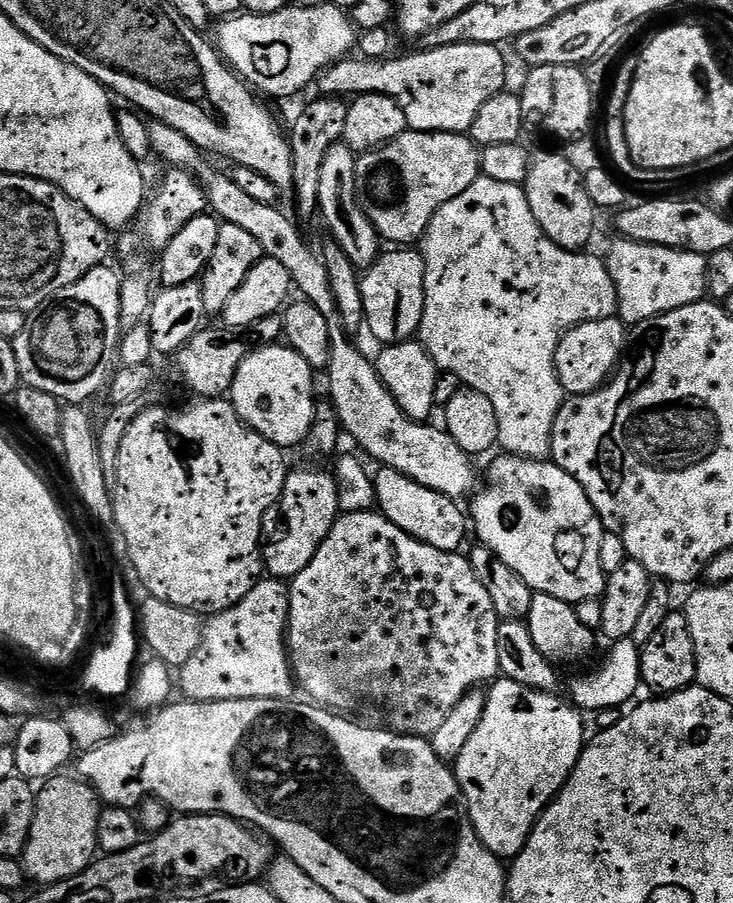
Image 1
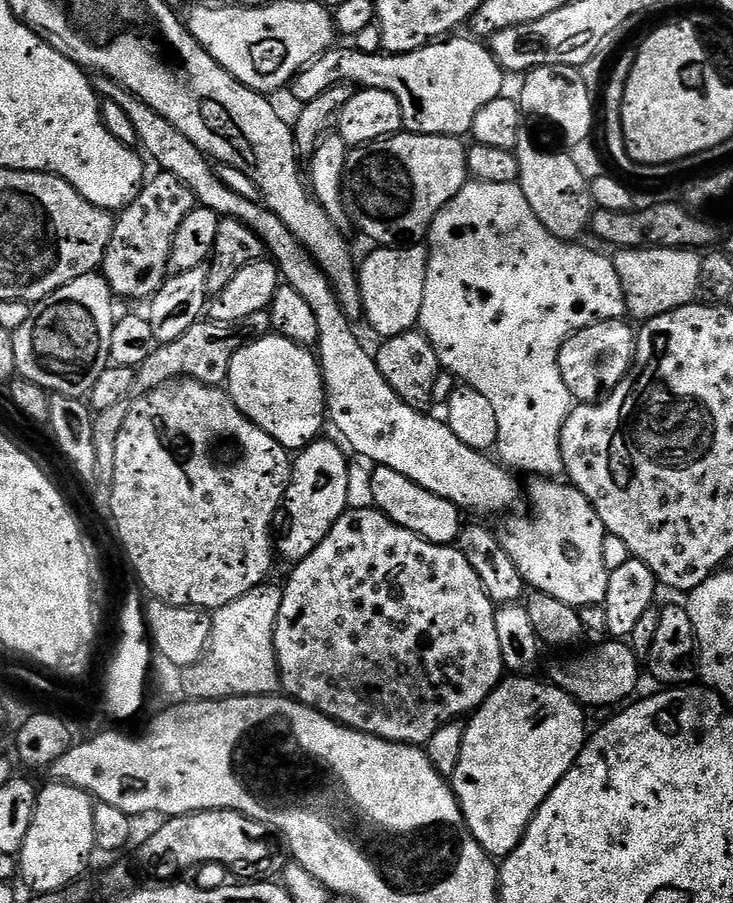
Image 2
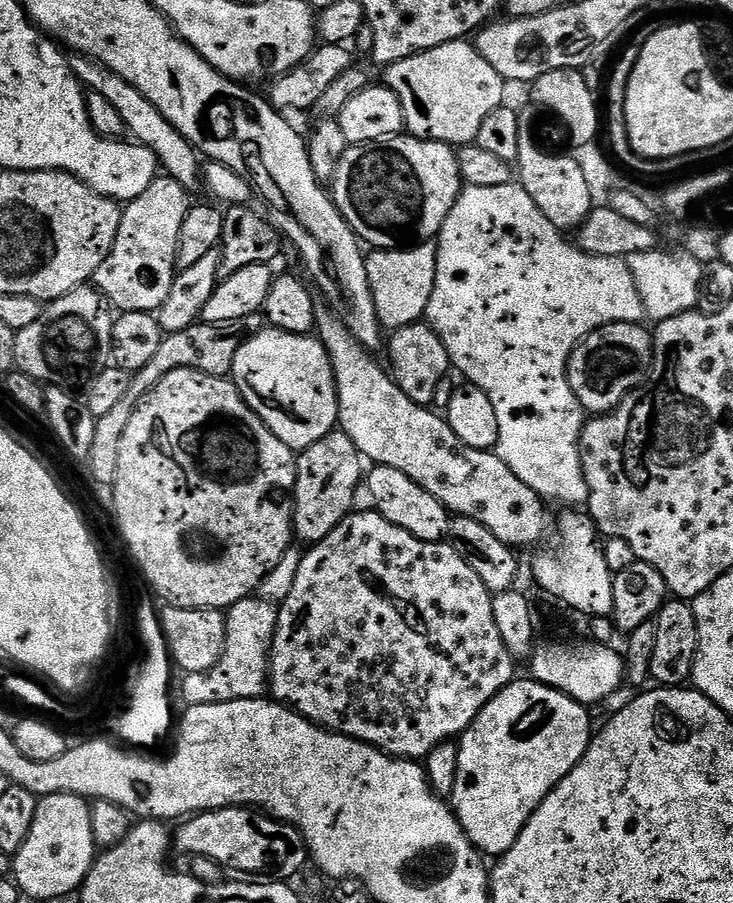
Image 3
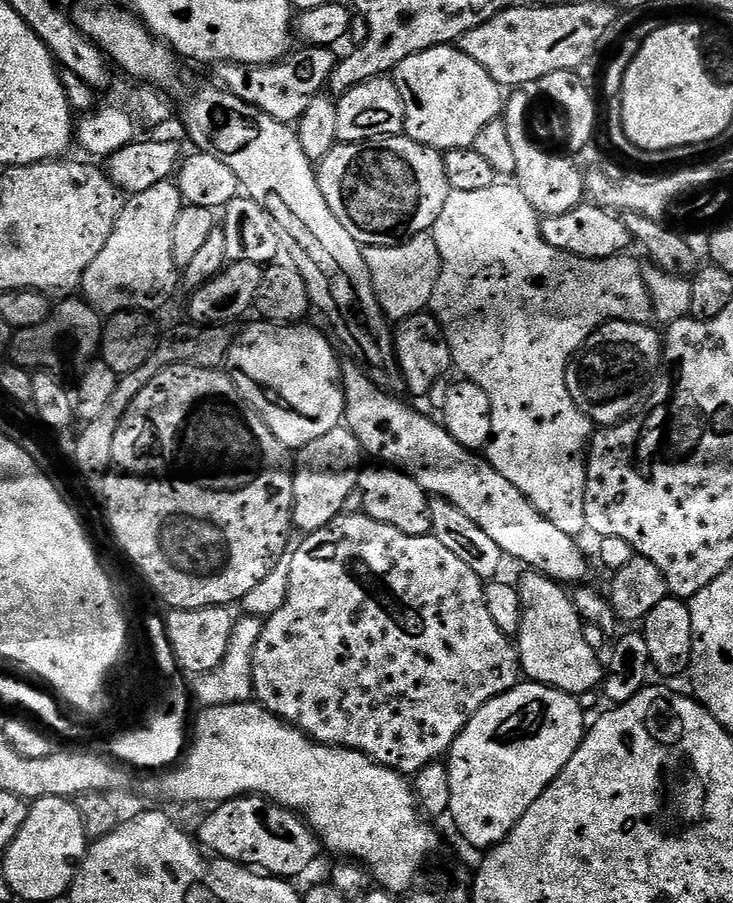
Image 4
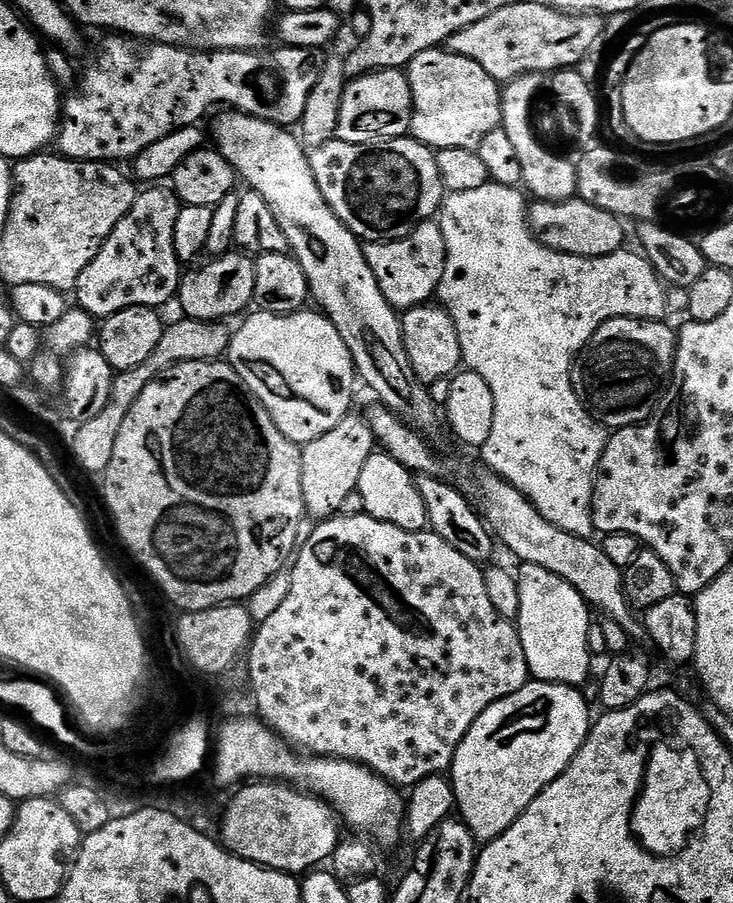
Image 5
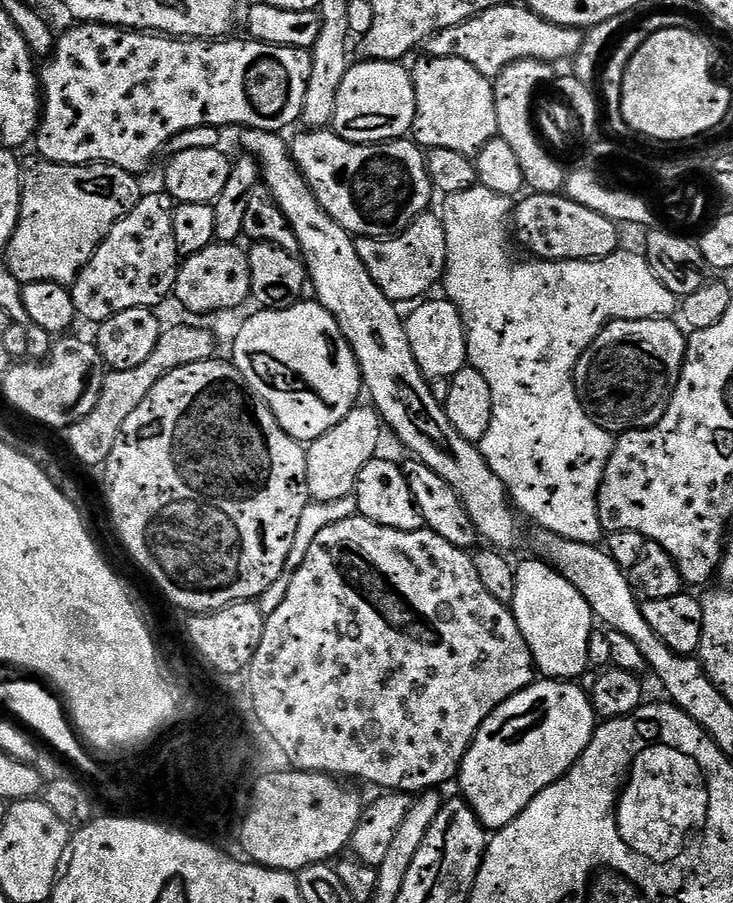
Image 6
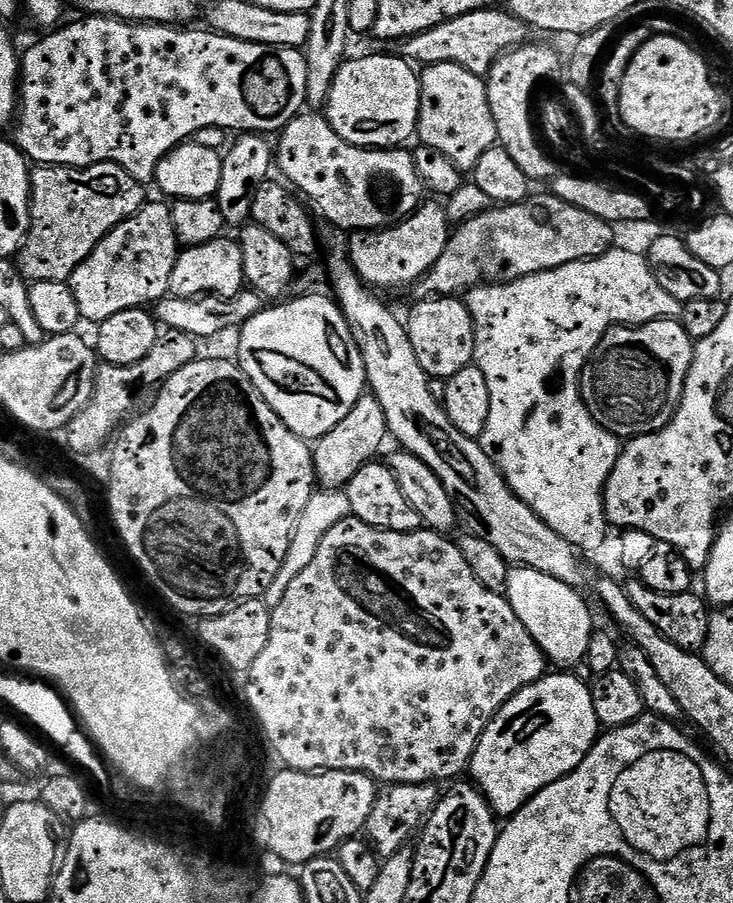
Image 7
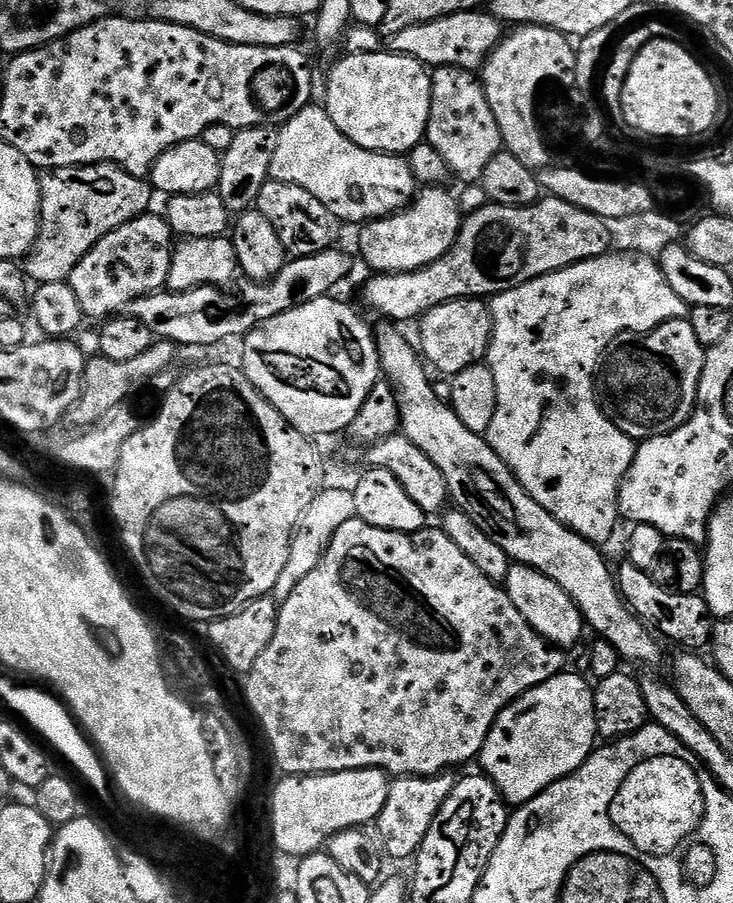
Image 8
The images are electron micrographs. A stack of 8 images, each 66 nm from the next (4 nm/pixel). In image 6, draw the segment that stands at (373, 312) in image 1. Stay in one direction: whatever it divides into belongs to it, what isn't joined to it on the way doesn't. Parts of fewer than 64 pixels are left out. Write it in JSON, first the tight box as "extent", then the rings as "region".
{"extent":[356,215,448,302],"region":[[[432,215],[420,216],[405,232],[401,232],[398,236],[387,238],[361,236],[356,240],[358,258],[362,258],[370,278],[376,283],[378,290],[382,290],[382,294],[386,294],[388,300],[416,302],[427,297],[431,293],[428,291],[435,284],[437,287],[441,283],[448,263],[446,230],[443,219],[439,215]]]}

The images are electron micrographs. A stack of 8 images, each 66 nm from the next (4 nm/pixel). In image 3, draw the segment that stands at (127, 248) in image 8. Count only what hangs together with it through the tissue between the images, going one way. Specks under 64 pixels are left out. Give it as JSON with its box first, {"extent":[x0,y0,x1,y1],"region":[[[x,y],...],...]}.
{"extent":[94,174,190,313],"region":[[[160,174],[146,186],[145,192],[138,194],[138,198],[123,205],[114,246],[94,277],[96,291],[103,294],[113,309],[155,313],[162,306],[178,271],[176,251],[182,222],[186,222],[190,207],[188,200],[188,191],[178,186],[174,178]]]}

